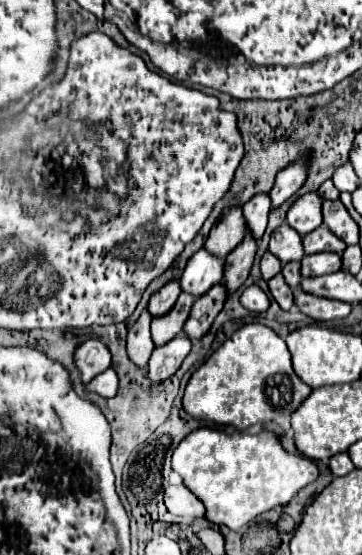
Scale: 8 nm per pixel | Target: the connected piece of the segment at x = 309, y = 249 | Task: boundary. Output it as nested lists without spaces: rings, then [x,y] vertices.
[[[320,225],[316,231],[304,235],[302,241],[304,241],[306,255],[320,253],[320,251],[334,251],[334,253],[342,255],[344,247],[346,247],[346,243],[342,239],[338,239],[326,225]]]

